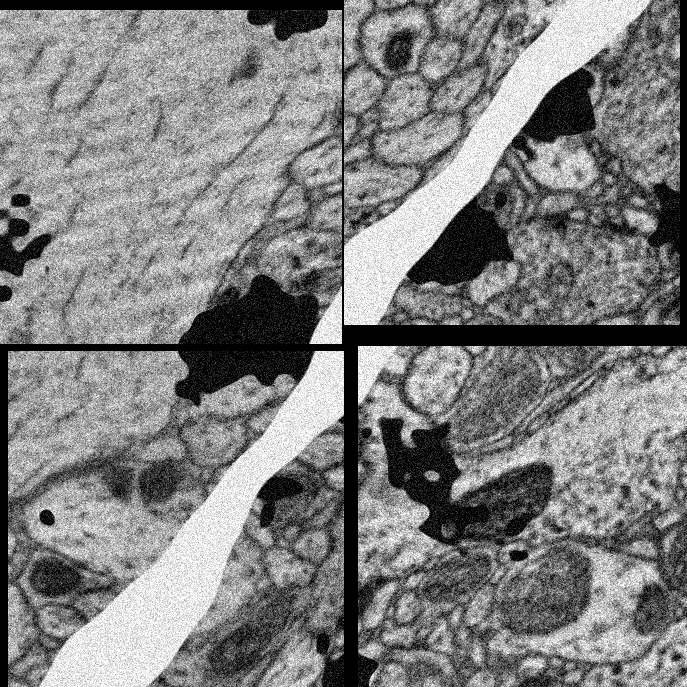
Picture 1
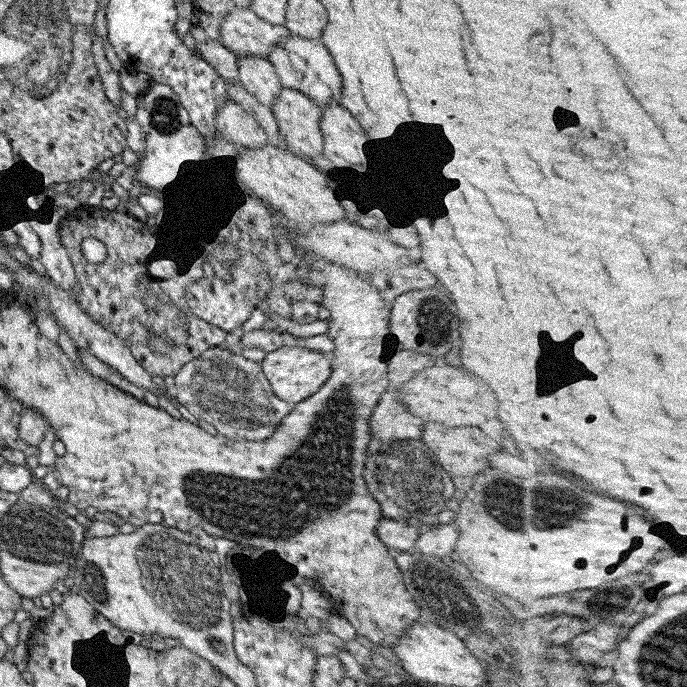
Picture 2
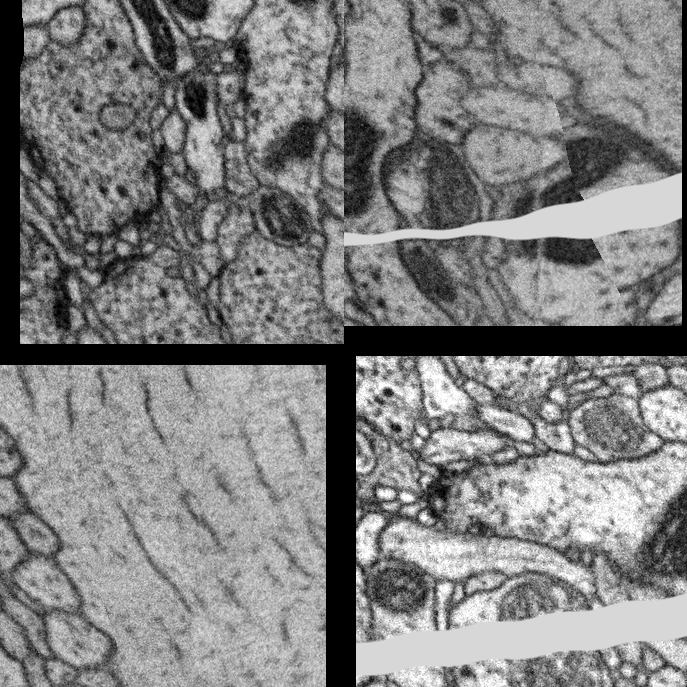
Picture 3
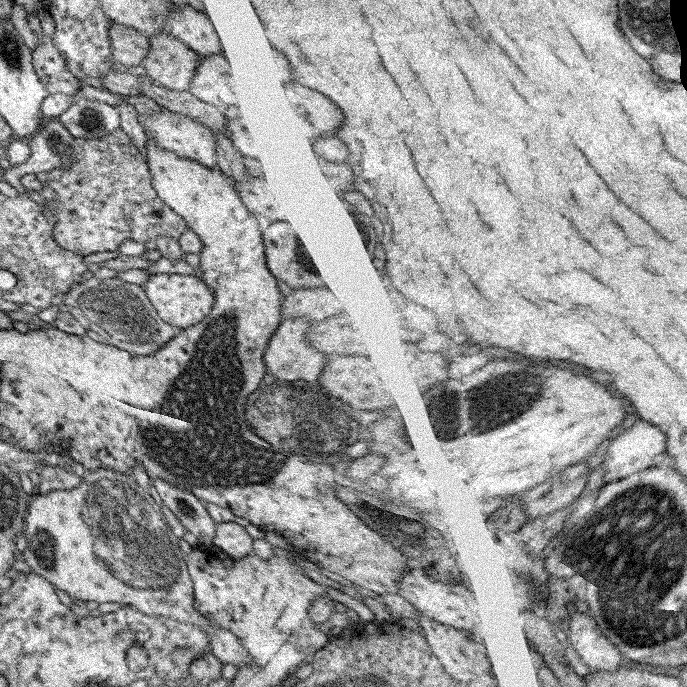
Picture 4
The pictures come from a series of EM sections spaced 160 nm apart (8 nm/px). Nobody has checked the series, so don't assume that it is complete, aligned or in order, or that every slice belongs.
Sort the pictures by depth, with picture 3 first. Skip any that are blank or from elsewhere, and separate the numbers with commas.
3, 4, 2, 1

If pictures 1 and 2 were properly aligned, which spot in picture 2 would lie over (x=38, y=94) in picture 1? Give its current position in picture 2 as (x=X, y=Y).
(x=638, y=91)

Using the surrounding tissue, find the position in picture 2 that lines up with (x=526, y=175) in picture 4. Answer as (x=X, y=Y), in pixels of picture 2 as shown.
(x=627, y=281)

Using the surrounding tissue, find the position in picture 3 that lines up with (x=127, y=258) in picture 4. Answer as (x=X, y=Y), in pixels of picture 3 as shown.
(x=626, y=369)

